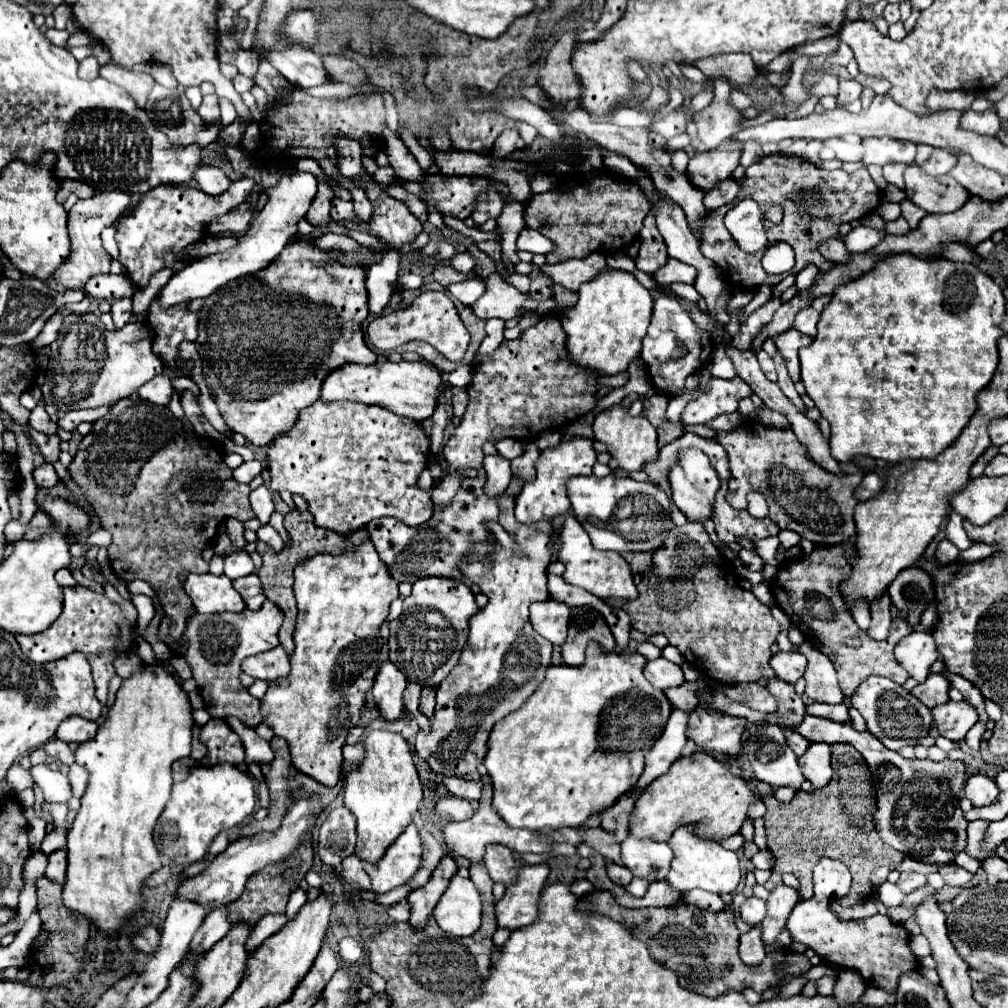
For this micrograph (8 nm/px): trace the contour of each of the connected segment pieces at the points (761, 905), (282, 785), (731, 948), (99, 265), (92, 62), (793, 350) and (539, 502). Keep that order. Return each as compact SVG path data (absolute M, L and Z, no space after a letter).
M747 898L743 904L741 904L741 920L749 926L755 926L759 922L763 922L763 916L765 916L765 902L761 898Z
M275 736L269 744L271 744L271 750L275 752L275 760L273 760L273 762L267 762L267 764L261 764L261 772L263 772L263 778L265 778L265 782L267 782L267 786L269 786L269 798L271 798L269 814L267 814L267 818L265 818L265 824L263 824L263 820L261 820L261 822L253 820L253 822L251 822L251 824L247 824L245 828L241 828L241 834L239 834L239 836L257 834L257 832L261 832L261 830L263 830L263 826L265 826L265 830L277 830L277 828L279 828L279 824L281 824L281 820L283 820L283 814L285 814L285 810L287 810L287 806L289 806L289 798L291 798L291 790L293 790L293 788L305 786L307 790L311 790L311 792L319 794L319 796L321 796L323 806L327 806L331 800L335 800L335 798L337 798L337 794L339 794L339 790L341 790L341 784L337 784L337 786L333 786L333 788L327 788L327 786L319 784L317 780L313 780L313 778L309 778L309 776L301 774L297 768L293 768L291 758L289 758L289 748L287 748L287 742L285 742L283 738Z
M593 890L585 894L579 900L579 908L587 912L597 912L613 918L615 922L621 922L635 938L643 940L653 958L657 962L663 962L667 968L677 972L681 986L685 986L691 992L705 994L705 996L721 996L727 990L737 990L741 992L743 988L753 988L757 992L763 992L769 986L775 986L781 982L781 978L775 976L773 968L777 964L787 964L789 974L803 974L811 968L811 962L803 954L791 954L789 950L781 950L767 954L765 964L747 968L737 954L739 946L739 928L735 924L735 916L729 910L721 912L709 912L703 910L695 904L673 904L673 906L663 906L663 908L639 908L639 910L629 910L621 908L611 892L605 890Z
M103 192L95 194L87 200L77 200L77 204L69 210L69 238L71 238L71 256L69 260L55 272L55 280L65 288L81 290L87 280L95 274L109 274L111 256L101 250L101 230L111 226L127 208L131 206L131 196L123 192Z
M93 56L85 58L85 60L79 64L79 76L81 76L81 78L93 80L93 78L97 78L97 74L99 74L99 64L97 64L97 60L95 60Z
M795 328L783 332L783 334L779 334L779 336L775 338L775 346L777 346L777 350L779 350L781 356L783 356L783 360L785 360L785 364L787 364L787 370L789 370L789 376L793 378L793 382L799 380L799 358L797 358L797 350L799 350L801 346L809 346L811 342L813 342L811 336L801 334L801 332L795 330Z
M573 438L571 442L561 442L555 448L543 450L541 458L537 462L537 478L535 482L527 482L521 490L521 494L517 496L515 502L515 518L521 524L535 524L541 520L555 520L559 516L563 516L565 512L571 510L569 498L565 494L565 482L571 476L587 476L591 474L591 468L595 464L595 450L593 450L593 440L587 438Z

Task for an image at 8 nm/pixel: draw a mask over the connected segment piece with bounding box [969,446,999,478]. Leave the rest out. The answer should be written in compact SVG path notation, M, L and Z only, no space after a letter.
M989 446L979 458L977 458L977 462L971 466L971 470L969 470L969 476L971 478L977 478L977 476L981 476L983 474L983 470L985 470L985 464L987 462L991 462L991 458L997 454L999 450L997 450L997 446Z

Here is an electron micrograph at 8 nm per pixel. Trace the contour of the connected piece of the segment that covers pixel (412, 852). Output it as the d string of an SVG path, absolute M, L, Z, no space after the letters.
M409 824L407 830L387 848L385 856L377 864L363 862L363 870L371 878L375 894L385 894L397 886L407 884L421 866L421 836L415 824Z

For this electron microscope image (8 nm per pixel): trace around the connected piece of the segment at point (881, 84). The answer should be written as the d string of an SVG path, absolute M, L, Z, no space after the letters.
M863 74L855 76L853 80L859 82L861 86L865 86L865 88L871 88L871 90L877 92L877 94L885 94L885 92L889 90L889 86L891 86L887 80L881 80L881 78L867 78L867 76L863 76Z

